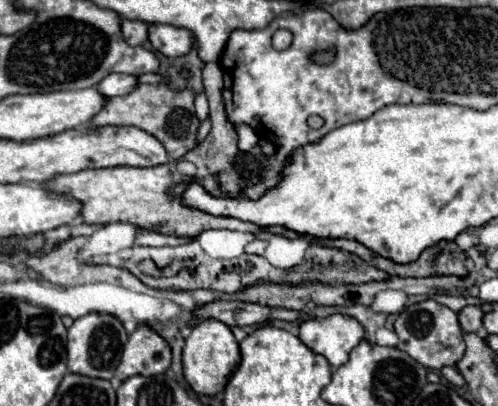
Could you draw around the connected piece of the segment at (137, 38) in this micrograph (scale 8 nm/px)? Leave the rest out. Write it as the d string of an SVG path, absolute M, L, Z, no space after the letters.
M122 20L122 32L130 46L140 46L148 40L148 28L150 24L142 20Z

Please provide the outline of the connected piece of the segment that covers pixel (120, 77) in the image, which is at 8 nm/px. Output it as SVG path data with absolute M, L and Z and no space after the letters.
M112 74L108 76L108 80L102 80L98 84L100 92L104 92L104 96L124 96L128 92L132 92L134 88L138 88L138 76L132 74Z

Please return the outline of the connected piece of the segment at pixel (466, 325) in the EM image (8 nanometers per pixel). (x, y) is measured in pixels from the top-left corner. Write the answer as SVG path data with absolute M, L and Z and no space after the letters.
M466 306L458 312L458 322L464 332L478 332L482 328L482 310L478 306Z

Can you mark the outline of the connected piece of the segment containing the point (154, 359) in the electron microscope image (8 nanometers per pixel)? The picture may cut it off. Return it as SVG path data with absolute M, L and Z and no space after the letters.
M142 324L128 336L120 366L116 368L116 380L124 382L130 376L156 376L166 372L170 362L170 344L148 324Z

